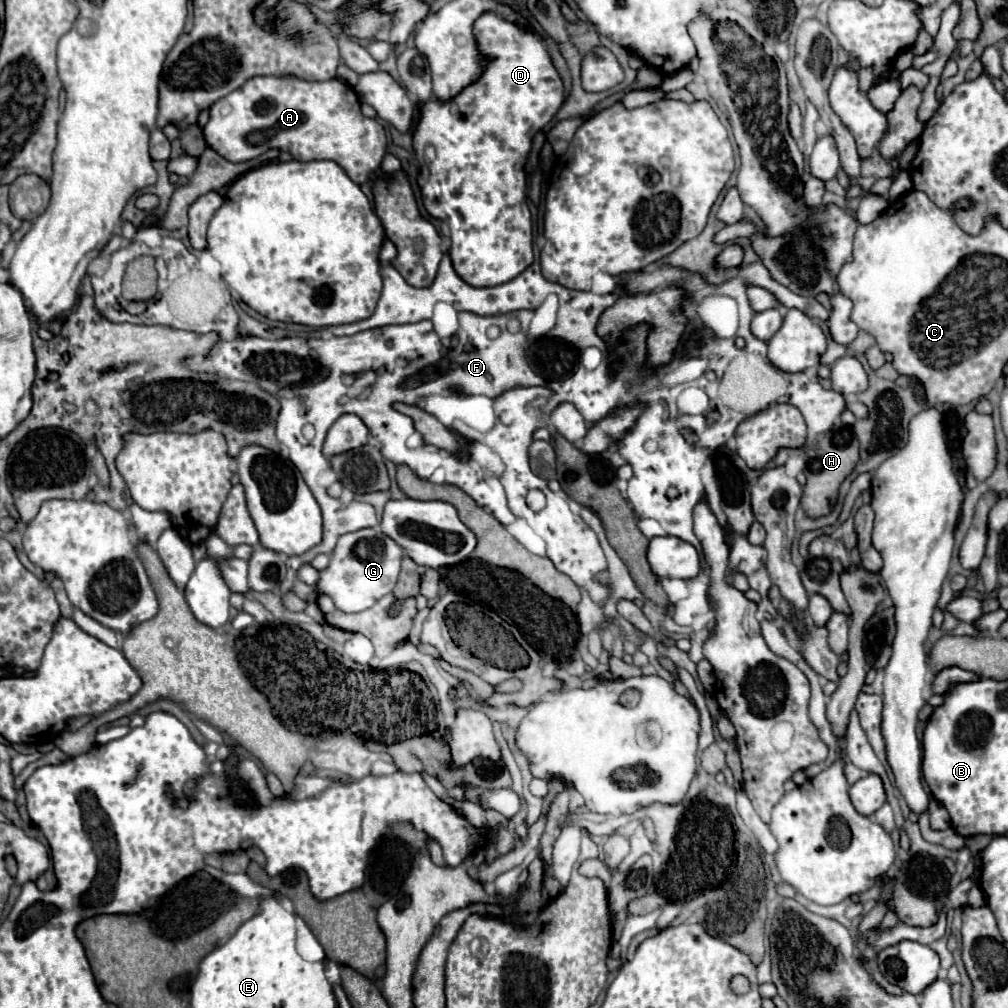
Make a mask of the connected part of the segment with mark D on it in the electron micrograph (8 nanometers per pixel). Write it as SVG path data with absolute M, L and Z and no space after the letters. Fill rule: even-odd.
M485 12L481 14L475 24L473 24L473 34L475 34L475 40L477 40L477 50L481 54L481 58L487 60L487 64L483 66L481 70L481 76L471 82L469 86L465 86L455 98L451 100L431 100L431 102L425 102L421 106L421 116L419 116L419 122L417 126L413 128L413 148L415 148L415 156L419 160L419 178L417 178L417 184L421 188L421 198L423 198L423 206L425 210L429 212L429 216L433 218L443 218L447 224L449 224L449 230L451 230L451 262L453 262L453 268L455 272L471 286L499 286L503 282L509 282L511 278L519 276L527 266L531 266L533 262L533 232L531 232L531 214L529 214L529 208L525 202L525 160L527 160L527 154L531 150L531 140L537 132L543 130L543 126L547 126L551 122L551 118L555 116L555 112L559 110L559 106L563 104L563 82L551 62L551 56L543 44L543 40L529 28L529 26L521 26L517 22L511 22L507 18L501 18L493 12ZM431 144L435 148L435 160L429 164L429 168L423 164L423 148Z

